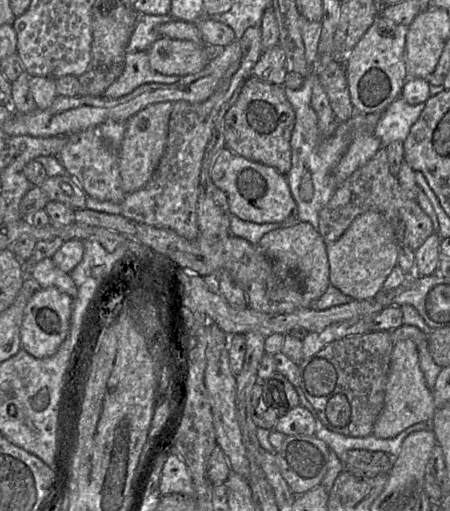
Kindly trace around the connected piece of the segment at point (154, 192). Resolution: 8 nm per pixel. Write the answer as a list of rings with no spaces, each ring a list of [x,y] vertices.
[[[261,27],[248,28],[239,42],[241,57],[225,72],[215,92],[206,101],[173,103],[164,153],[150,181],[142,189],[126,195],[120,204],[122,216],[138,223],[173,230],[189,241],[198,238],[197,203],[203,156],[221,108],[231,99],[240,82],[247,78],[262,54]]]

